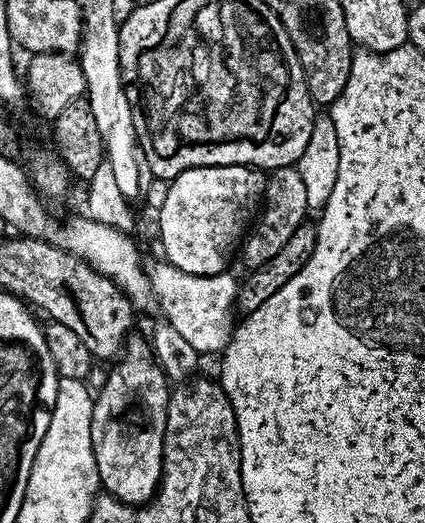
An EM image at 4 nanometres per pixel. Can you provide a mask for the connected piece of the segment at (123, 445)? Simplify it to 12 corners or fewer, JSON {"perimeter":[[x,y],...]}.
{"perimeter":[[124,343],[94,394],[103,493],[143,506],[164,472],[170,381]]}

